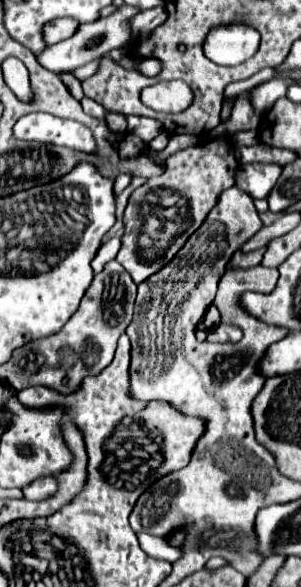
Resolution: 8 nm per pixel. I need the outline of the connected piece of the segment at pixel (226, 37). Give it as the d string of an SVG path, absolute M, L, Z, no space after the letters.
M242 23L218 25L210 29L202 45L204 55L216 65L234 67L250 59L260 47L260 33Z

